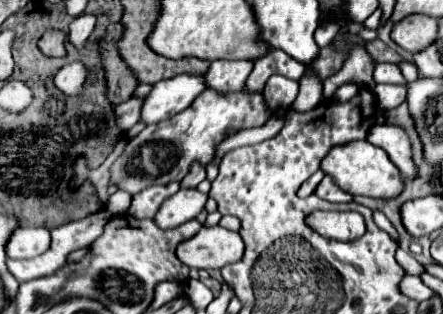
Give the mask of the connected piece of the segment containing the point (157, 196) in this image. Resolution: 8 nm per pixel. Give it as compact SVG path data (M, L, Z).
M166 183L166 185L152 185L146 187L144 191L136 193L132 197L132 205L128 209L128 215L136 219L152 219L152 215L158 211L164 199L174 195L180 189L180 183Z

